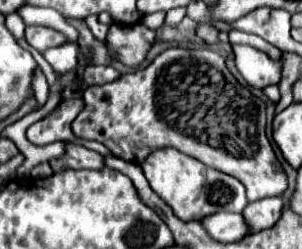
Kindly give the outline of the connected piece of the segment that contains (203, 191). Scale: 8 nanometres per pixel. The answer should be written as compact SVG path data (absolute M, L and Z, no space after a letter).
M161 148L151 152L141 168L151 190L155 190L155 194L159 194L181 220L203 220L205 216L221 210L243 212L249 204L245 198L245 188L237 178L213 168L205 168L205 164L199 160L175 148Z

